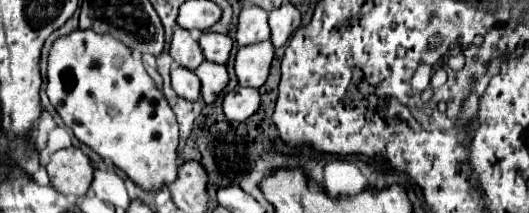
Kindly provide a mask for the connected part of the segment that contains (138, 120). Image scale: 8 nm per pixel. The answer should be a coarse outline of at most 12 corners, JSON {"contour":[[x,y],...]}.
{"contour":[[110,35],[50,47],[66,127],[146,193],[176,181],[176,117]]}

